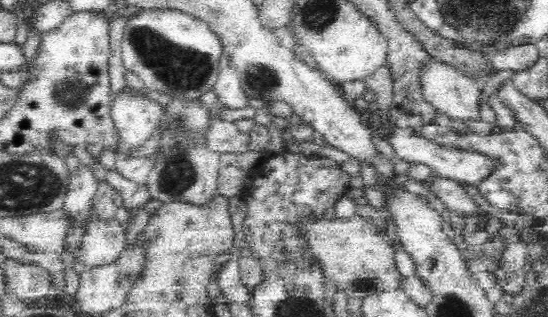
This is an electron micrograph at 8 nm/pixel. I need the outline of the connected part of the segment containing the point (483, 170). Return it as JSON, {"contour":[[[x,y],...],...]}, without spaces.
{"contour":[[[389,127],[387,129],[391,129],[391,134],[389,134],[388,138],[396,157],[403,159],[405,162],[425,164],[431,168],[432,175],[441,175],[443,178],[454,180],[463,184],[463,186],[467,186],[467,188],[471,188],[471,190],[479,190],[479,184],[483,180],[487,180],[489,176],[497,172],[497,168],[505,165],[501,156],[492,156],[485,152],[482,154],[479,150],[441,147],[435,142],[421,140],[418,136],[414,136],[414,129],[411,128],[402,130]]]}

